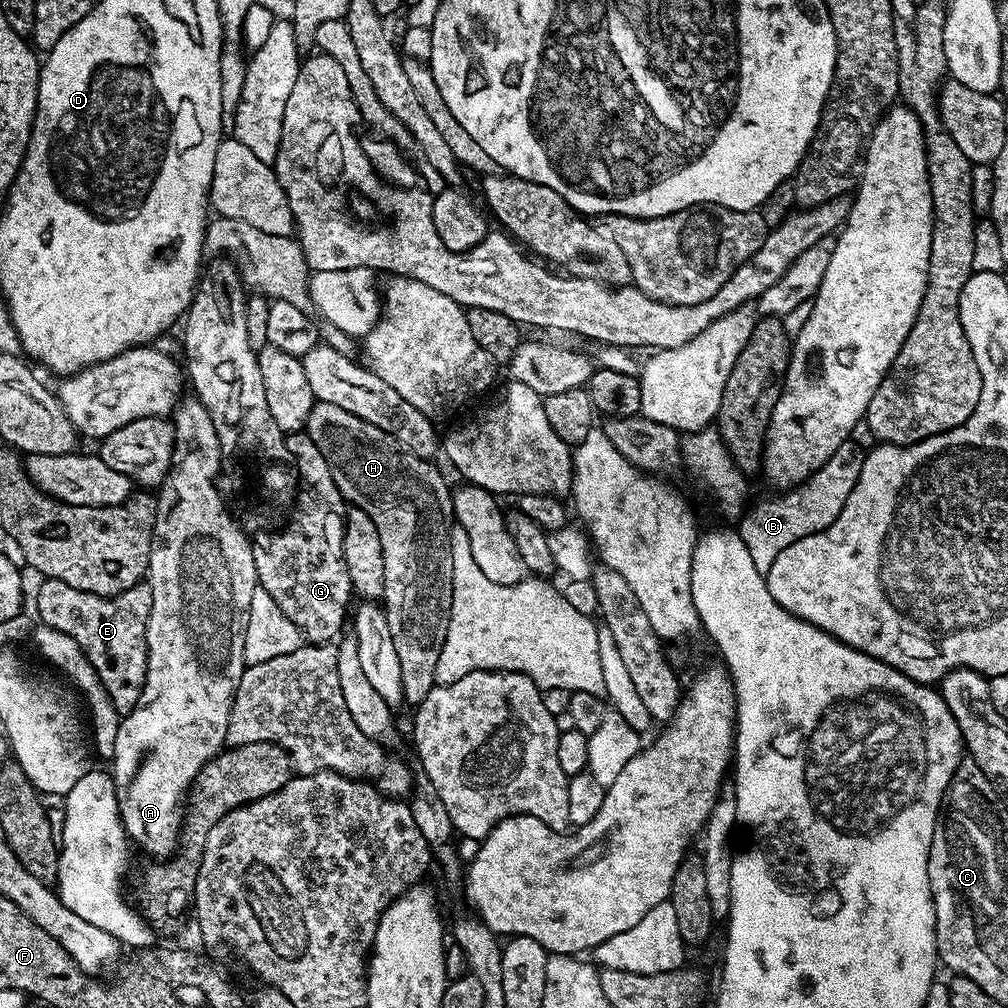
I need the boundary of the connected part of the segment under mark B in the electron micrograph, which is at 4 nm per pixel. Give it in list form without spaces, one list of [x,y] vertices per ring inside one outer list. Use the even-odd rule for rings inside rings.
[[[847,440],[818,470],[808,472],[808,477],[795,482],[790,491],[774,494],[776,496],[758,503],[741,520],[738,525],[740,540],[745,543],[757,572],[767,577],[774,559],[782,550],[804,537],[824,531],[837,520],[850,490],[857,484],[865,455],[865,449],[860,444]]]

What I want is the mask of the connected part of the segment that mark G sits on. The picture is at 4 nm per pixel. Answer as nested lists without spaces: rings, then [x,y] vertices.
[[[304,430],[291,433],[287,437],[287,443],[290,454],[296,460],[298,477],[298,491],[294,507],[290,512],[292,521],[277,536],[270,537],[265,548],[257,547],[255,549],[256,578],[259,587],[264,588],[266,594],[270,594],[270,598],[274,598],[274,602],[278,602],[282,614],[286,614],[286,618],[290,618],[290,622],[294,622],[294,626],[298,626],[301,637],[305,641],[327,644],[335,641],[341,635],[340,627],[344,624],[344,611],[348,608],[348,599],[353,599],[354,596],[350,574],[346,570],[344,561],[346,501],[340,495],[338,486],[334,482],[331,466],[322,456],[322,451],[318,450],[318,447],[308,437],[308,433]]]

